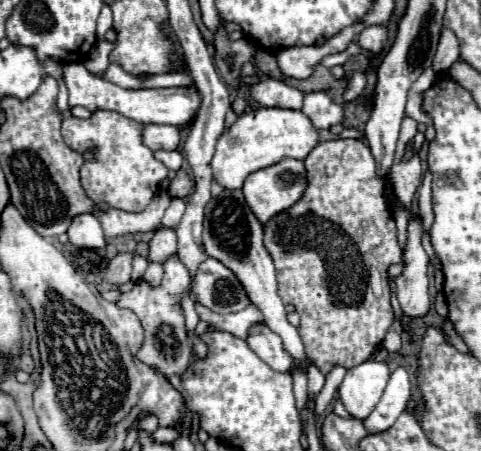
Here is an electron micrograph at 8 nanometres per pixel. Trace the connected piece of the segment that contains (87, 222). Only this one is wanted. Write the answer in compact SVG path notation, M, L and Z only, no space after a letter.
M90 213L80 215L76 217L76 221L72 221L72 229L68 229L68 237L70 237L70 243L74 243L76 247L84 247L84 249L106 247L102 225Z

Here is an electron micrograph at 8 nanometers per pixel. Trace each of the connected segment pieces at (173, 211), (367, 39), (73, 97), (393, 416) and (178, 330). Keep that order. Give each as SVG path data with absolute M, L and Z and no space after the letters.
M172 199L170 207L166 209L166 213L162 217L162 225L164 227L176 227L184 215L184 209L186 209L186 203L182 199Z
M370 25L358 35L358 43L372 53L382 53L388 45L388 29L384 25Z
M68 62L63 64L63 77L70 91L70 107L82 105L88 111L116 111L128 119L134 119L138 123L160 123L160 125L174 125L184 127L190 125L196 117L200 95L196 87L170 87L170 89L124 89L118 87L102 76L89 72L84 64L79 62Z
M398 367L392 373L380 403L376 405L378 411L374 411L368 419L364 419L368 433L382 433L390 429L398 419L398 415L406 409L410 401L410 391L412 391L412 383L410 383L408 371L404 367Z
M176 253L170 259L166 259L162 267L164 267L164 279L160 287L152 289L148 287L148 283L138 281L134 283L134 289L130 293L122 293L118 305L132 309L144 325L144 345L138 351L140 361L156 367L164 377L168 377L170 373L182 375L184 369L188 367L190 353L192 353L192 341L188 339L186 325L184 325L184 313L180 307L180 299L184 291L190 287L192 277Z

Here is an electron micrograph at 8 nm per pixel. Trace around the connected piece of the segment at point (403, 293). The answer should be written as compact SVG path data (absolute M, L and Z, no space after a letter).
M412 219L408 223L408 249L404 251L406 269L400 277L394 279L396 283L396 297L400 301L402 313L410 319L422 319L428 315L432 301L428 295L428 255L420 243L422 239L422 221Z

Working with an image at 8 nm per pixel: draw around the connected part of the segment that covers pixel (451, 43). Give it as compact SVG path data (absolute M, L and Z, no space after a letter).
M442 29L442 37L432 61L432 69L436 75L444 75L448 73L450 65L456 61L460 61L460 43L450 29Z

